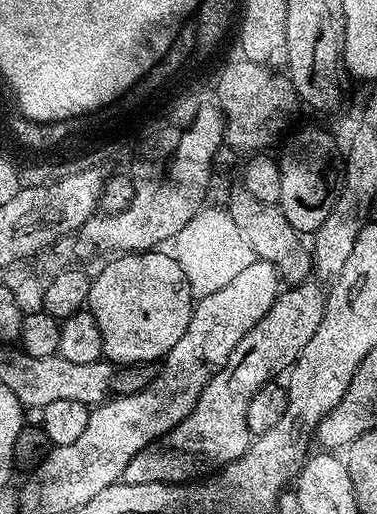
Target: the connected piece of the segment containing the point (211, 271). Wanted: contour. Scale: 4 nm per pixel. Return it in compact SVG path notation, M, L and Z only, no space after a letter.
M204 207L181 227L179 234L173 239L173 256L175 262L185 271L185 279L189 279L192 298L213 295L213 291L221 291L243 268L257 260L253 247L249 247L249 239L235 220L230 217L226 208L210 209Z

